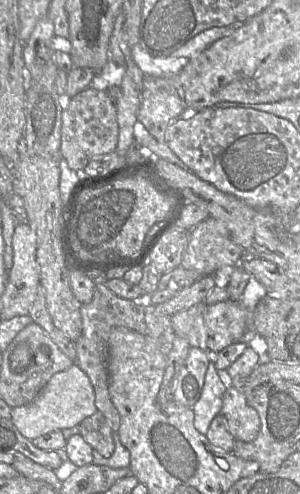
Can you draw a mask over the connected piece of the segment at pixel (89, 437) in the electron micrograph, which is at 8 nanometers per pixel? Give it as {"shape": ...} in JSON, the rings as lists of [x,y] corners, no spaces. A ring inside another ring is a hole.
{"shape":[[[98,410],[78,425],[78,433],[92,449],[109,458],[114,451],[112,433],[107,420]]]}

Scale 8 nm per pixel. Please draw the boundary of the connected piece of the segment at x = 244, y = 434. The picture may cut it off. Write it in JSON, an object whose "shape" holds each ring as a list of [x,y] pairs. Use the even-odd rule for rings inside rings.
{"shape":[[[228,385],[223,395],[220,414],[235,440],[251,442],[256,438],[260,419],[255,409],[247,404],[240,388]]]}

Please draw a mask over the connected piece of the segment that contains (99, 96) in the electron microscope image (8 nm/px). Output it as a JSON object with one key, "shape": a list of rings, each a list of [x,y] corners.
{"shape":[[[89,86],[63,104],[59,155],[70,169],[81,173],[93,158],[116,150],[118,133],[115,101],[107,92]]]}

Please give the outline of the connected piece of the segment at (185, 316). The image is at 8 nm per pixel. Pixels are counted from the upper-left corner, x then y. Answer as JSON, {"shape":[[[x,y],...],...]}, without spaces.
{"shape":[[[201,302],[171,316],[171,324],[176,336],[186,339],[190,347],[198,347],[202,350],[206,350],[203,319],[205,306],[207,305]]]}

